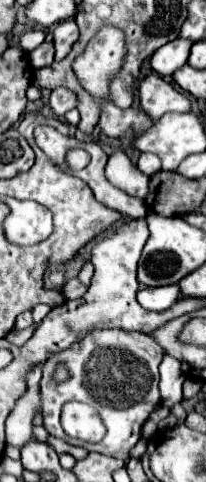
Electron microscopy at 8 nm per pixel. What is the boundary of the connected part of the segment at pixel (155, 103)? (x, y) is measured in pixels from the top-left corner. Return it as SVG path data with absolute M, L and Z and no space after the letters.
M148 75L140 81L138 101L152 119L160 119L166 113L190 111L190 99L158 75Z

